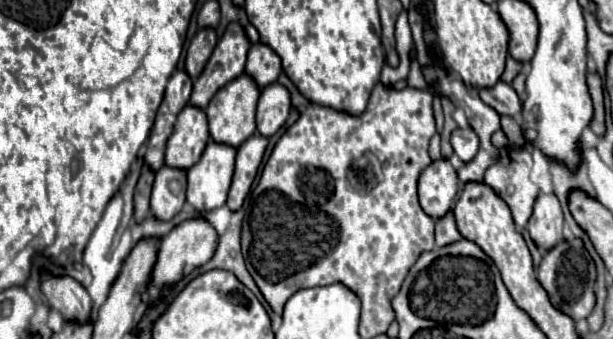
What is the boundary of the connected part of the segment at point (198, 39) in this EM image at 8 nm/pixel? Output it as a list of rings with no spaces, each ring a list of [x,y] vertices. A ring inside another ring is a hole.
[[[200,30],[186,52],[186,74],[194,80],[200,76],[200,72],[204,70],[214,46],[218,42],[218,36],[214,30]]]

